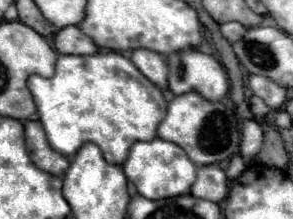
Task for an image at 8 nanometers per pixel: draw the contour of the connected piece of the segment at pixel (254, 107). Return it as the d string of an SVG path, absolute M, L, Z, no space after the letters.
M251 96L251 112L255 114L255 118L257 118L257 122L261 122L263 120L263 116L271 110L271 108L267 108L267 104L263 104L263 100L259 100L259 96Z

